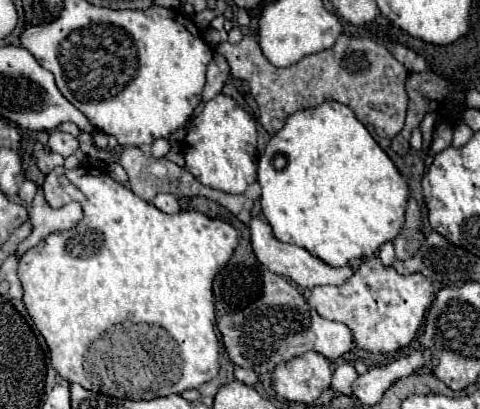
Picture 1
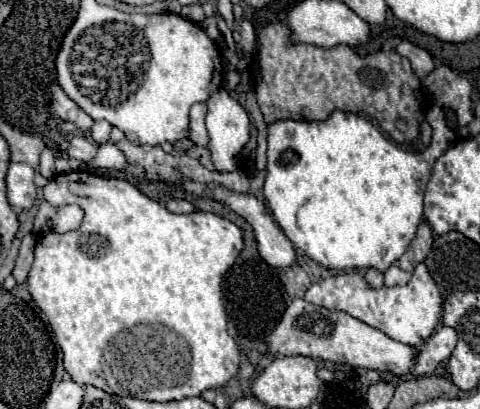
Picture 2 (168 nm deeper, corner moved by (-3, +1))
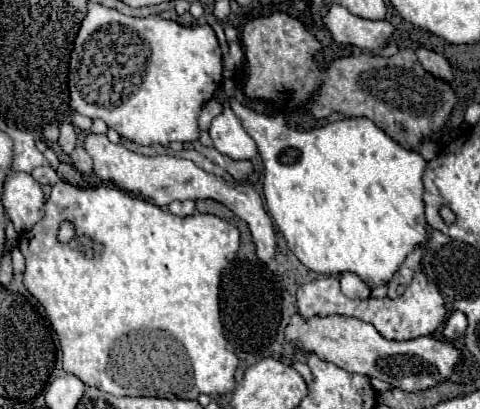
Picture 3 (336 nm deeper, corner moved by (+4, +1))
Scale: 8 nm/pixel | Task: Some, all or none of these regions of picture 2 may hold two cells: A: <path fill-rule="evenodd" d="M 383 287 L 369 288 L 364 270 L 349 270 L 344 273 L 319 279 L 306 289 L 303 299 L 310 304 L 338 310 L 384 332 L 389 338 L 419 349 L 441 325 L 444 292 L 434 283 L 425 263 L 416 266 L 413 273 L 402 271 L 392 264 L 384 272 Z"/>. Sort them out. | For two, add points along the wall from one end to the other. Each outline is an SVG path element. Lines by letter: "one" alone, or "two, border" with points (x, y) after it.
A: two, border (411, 273), (409, 280), (402, 285), (383, 285)

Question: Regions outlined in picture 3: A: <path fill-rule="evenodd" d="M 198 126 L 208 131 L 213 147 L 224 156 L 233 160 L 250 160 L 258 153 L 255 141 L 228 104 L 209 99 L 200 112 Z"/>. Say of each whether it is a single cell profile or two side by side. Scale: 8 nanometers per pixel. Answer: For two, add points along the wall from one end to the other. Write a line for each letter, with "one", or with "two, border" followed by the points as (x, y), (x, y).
A: two, border (224, 105), (210, 122), (208, 131)

